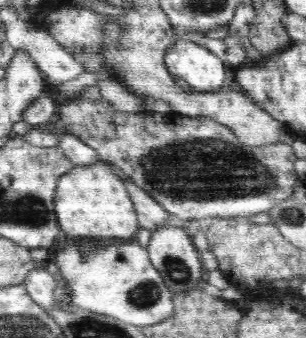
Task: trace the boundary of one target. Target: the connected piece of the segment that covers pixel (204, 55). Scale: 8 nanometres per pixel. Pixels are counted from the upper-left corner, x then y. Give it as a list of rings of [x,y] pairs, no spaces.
[[[177,40],[167,49],[164,63],[173,76],[185,80],[194,92],[201,94],[223,90],[227,63],[193,40]]]

